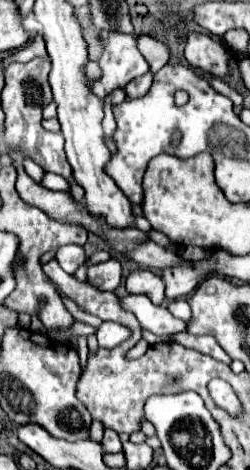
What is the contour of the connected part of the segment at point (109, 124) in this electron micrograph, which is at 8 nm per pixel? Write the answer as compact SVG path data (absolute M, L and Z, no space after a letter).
M109 97L105 98L104 118L102 121L102 126L104 134L112 139L116 130L116 122L113 114L113 104Z

